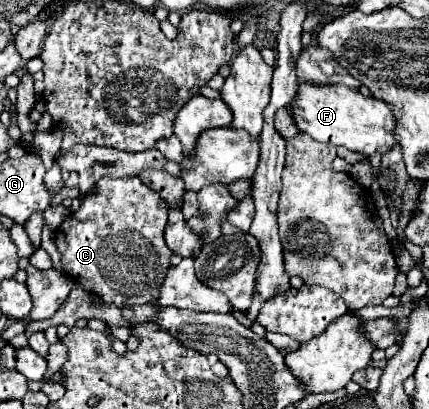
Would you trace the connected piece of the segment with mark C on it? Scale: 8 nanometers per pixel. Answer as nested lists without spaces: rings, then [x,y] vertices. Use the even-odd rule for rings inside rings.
[[[137,176],[97,182],[97,192],[83,198],[77,212],[71,212],[55,232],[55,244],[63,254],[65,272],[87,292],[117,308],[153,304],[169,270],[171,250],[165,244],[163,228],[169,208],[159,194],[153,194]]]

